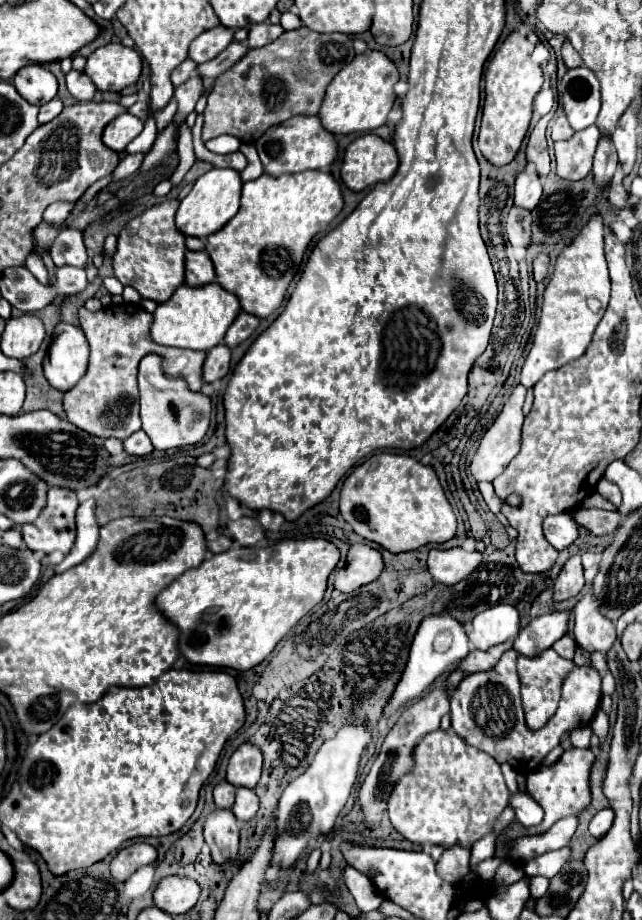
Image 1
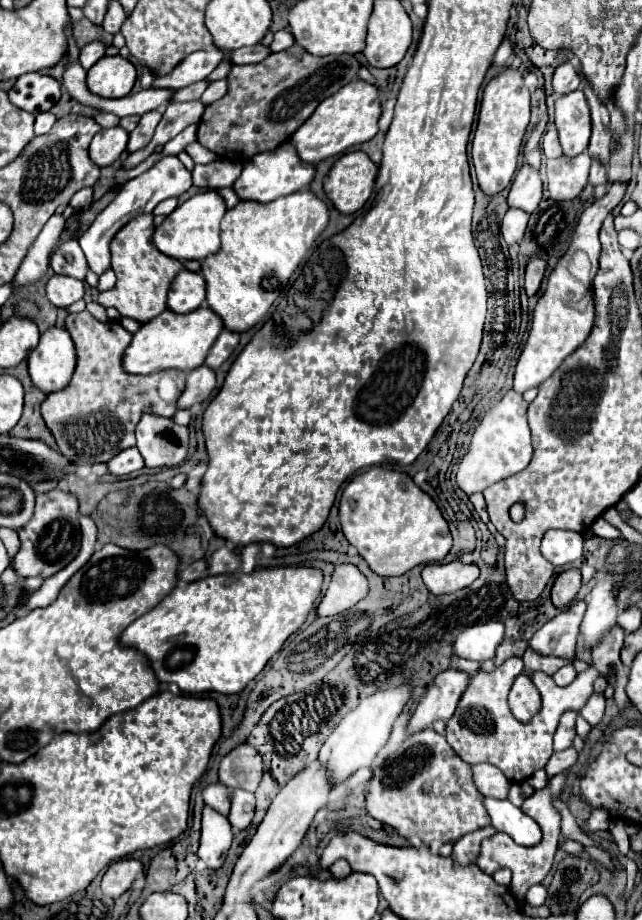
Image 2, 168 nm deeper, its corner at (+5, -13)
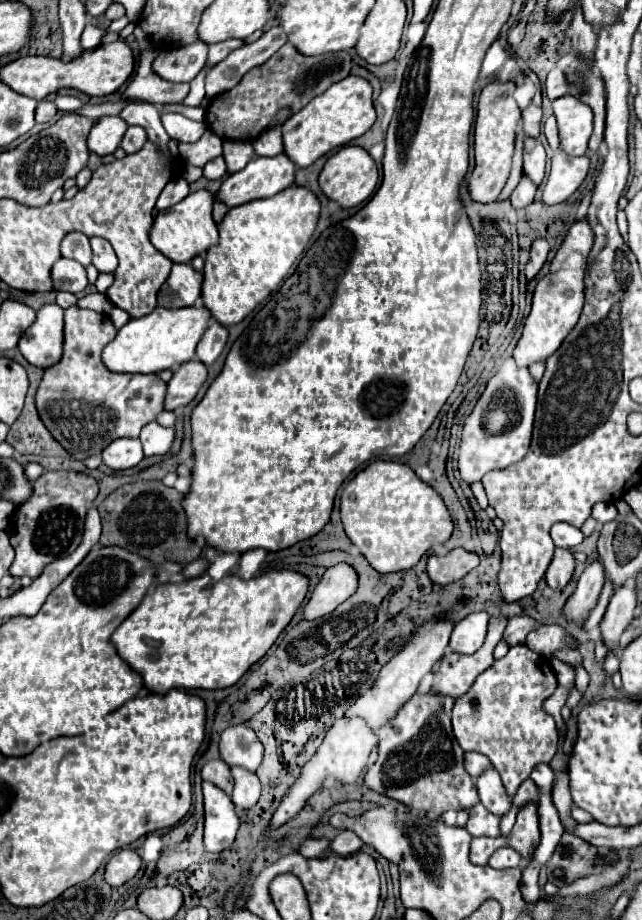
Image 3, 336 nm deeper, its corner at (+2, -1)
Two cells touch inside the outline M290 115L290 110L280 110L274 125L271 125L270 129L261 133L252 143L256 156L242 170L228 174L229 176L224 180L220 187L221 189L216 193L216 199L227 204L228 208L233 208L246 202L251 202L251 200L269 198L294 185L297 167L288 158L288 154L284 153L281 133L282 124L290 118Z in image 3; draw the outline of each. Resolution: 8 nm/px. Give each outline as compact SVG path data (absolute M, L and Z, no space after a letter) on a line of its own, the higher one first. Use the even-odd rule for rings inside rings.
M280 110L274 125L271 125L270 129L261 133L255 142L252 143L256 155L271 157L284 153L281 129L282 124L290 118L290 115L290 110Z
M287 153L271 157L256 155L242 170L228 174L229 176L224 180L221 189L216 193L216 199L227 204L228 208L233 208L251 202L251 200L269 198L294 185L296 169L295 163L288 158Z

